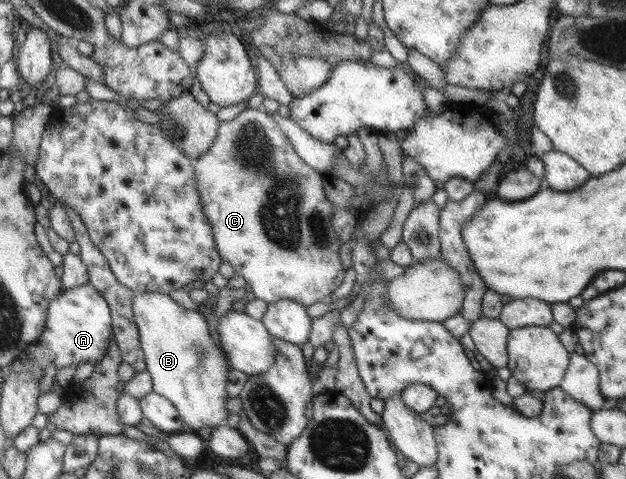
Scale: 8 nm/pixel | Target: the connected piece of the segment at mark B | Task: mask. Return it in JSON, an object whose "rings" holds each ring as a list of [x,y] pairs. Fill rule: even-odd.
{"rings":[[[158,292],[134,294],[131,308],[152,391],[175,407],[180,420],[192,432],[199,432],[201,428],[213,430],[227,424],[225,380],[231,368],[224,352],[213,342],[205,318],[196,310],[184,309],[167,294]]]}

